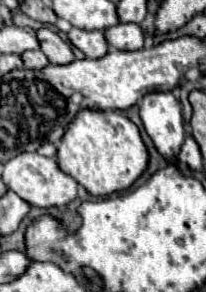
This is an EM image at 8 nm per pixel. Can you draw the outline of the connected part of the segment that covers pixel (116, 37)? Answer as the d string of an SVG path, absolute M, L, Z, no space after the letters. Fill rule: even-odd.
M118 23L114 27L108 27L104 31L110 47L120 49L120 51L136 51L144 47L144 31L136 23Z

